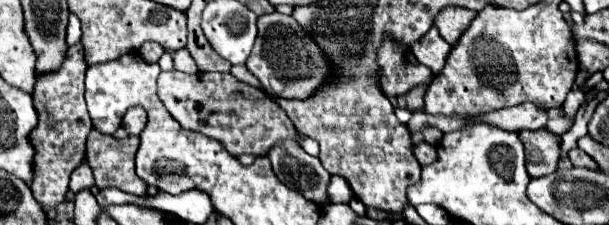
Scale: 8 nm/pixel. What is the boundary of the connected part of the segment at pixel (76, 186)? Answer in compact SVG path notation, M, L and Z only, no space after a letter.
M81 163L73 173L71 173L71 183L69 189L73 193L79 193L83 189L91 189L93 187L93 171L87 163Z

